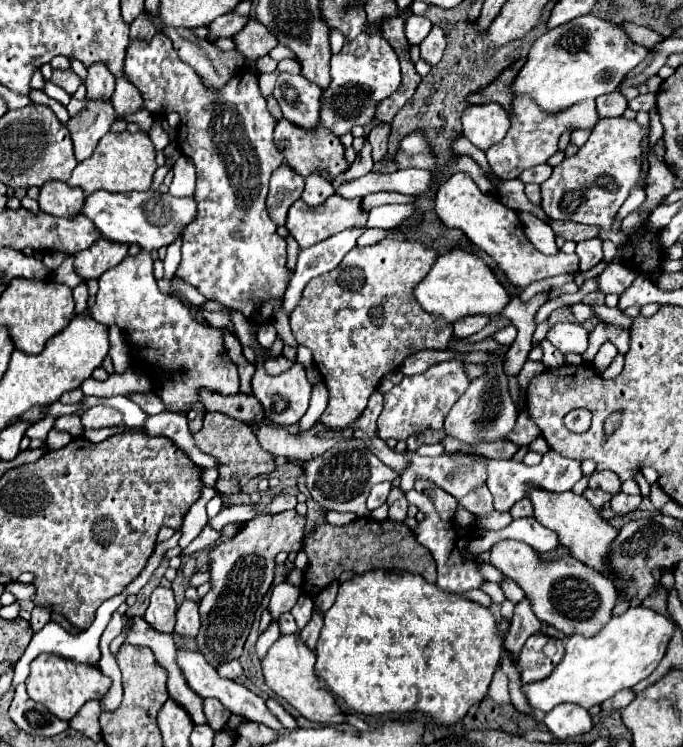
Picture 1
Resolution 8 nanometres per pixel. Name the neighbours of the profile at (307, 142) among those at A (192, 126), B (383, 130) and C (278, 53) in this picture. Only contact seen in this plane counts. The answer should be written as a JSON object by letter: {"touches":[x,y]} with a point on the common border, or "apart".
{"A":{"touches":[276,145]},"B":"apart","C":"apart"}

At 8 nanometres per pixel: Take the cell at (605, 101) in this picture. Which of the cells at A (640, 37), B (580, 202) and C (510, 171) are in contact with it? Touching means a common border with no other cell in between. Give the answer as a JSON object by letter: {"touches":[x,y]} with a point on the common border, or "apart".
{"A":"apart","B":{"touches":[611,117]},"C":{"touches":[596,109]}}

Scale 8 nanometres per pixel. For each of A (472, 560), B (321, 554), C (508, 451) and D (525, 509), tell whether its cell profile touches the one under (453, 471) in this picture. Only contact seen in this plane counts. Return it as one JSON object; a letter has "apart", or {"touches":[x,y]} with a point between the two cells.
{"A":{"touches":[406,495]},"B":{"touches":[395,520]},"C":{"touches":[481,453]},"D":"apart"}

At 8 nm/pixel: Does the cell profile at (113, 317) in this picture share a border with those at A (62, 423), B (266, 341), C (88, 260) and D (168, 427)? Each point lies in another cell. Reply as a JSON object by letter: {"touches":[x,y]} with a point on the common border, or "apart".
{"A":"apart","B":"apart","C":{"touches":[111,267]},"D":{"touches":[175,412]}}

